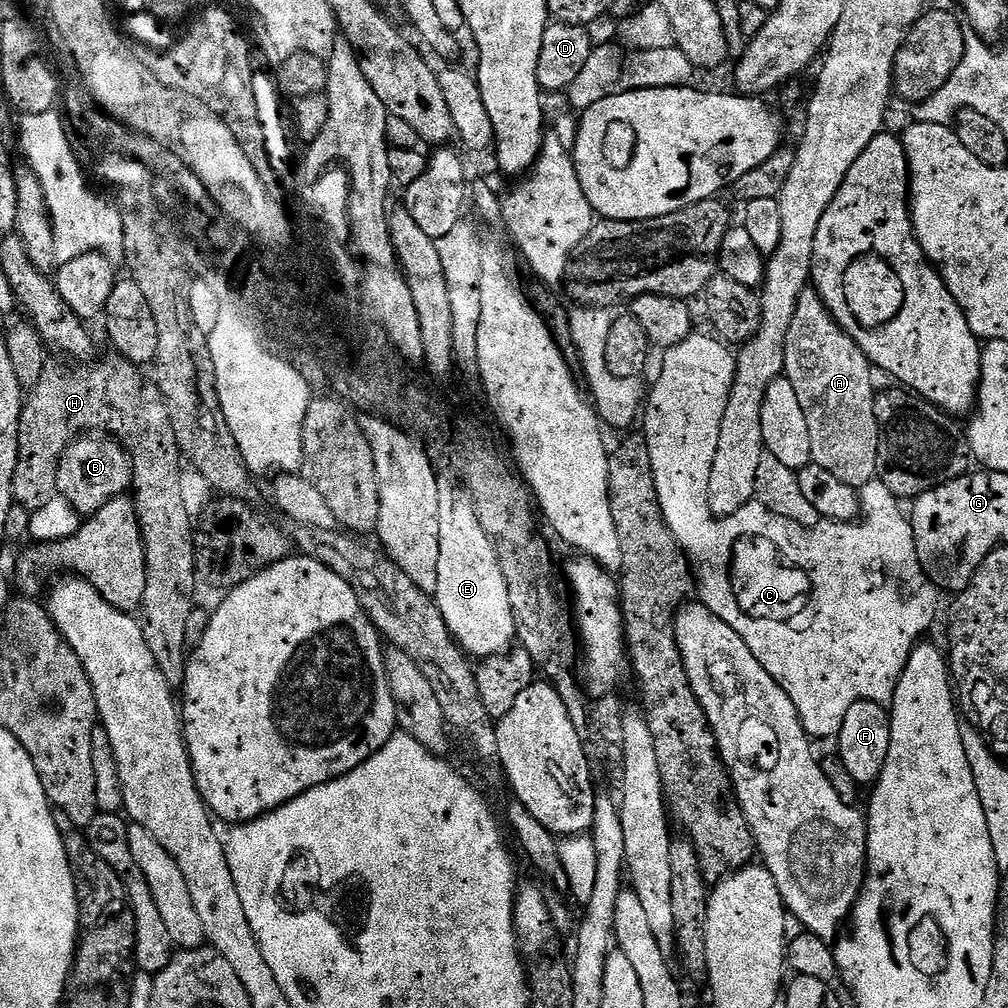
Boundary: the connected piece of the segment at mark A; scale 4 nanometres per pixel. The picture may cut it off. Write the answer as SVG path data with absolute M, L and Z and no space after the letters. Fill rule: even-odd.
M809 286L798 298L790 330L786 330L784 376L798 393L806 427L810 429L812 463L857 490L877 479L880 431L874 418L877 388L870 382L873 366L858 342L838 326L816 289Z

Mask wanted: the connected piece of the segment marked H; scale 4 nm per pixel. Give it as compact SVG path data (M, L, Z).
M111 354L112 356L108 356L105 360L100 360L97 364L88 364L92 362L80 362L77 368L67 368L64 364L56 364L53 363L51 367L45 371L44 379L40 381L39 384L36 385L35 388L31 389L30 395L27 397L26 403L24 405L24 409L22 410L22 418L20 419L20 457L18 458L18 466L16 467L16 473L14 474L14 486L12 487L12 498L13 501L17 505L20 504L24 508L29 508L29 513L35 514L37 510L39 510L42 506L46 506L47 504L52 503L53 498L58 495L56 490L56 483L58 482L58 466L60 465L60 459L64 457L64 452L68 449L68 445L72 443L73 440L83 437L85 434L107 434L111 439L118 440L120 445L124 447L124 451L128 453L129 456L132 457L132 486L130 489L131 495L134 497L136 502L136 513L138 514L138 518L140 519L140 529L142 530L142 538L144 539L144 557L146 558L146 594L144 595L144 603L142 605L142 613L144 612L144 616L142 615L142 627L144 629L144 637L146 638L146 644L150 646L150 654L154 654L154 660L158 662L158 668L162 670L162 674L166 674L166 678L168 679L169 684L173 686L183 685L184 682L184 667L188 665L188 656L186 653L189 651L186 646L186 621L190 619L190 614L192 613L194 607L194 601L192 599L196 596L196 584L198 585L198 577L196 575L196 534L194 531L194 516L191 516L188 513L188 508L184 505L184 488L180 485L180 464L182 465L182 453L180 447L178 446L178 438L174 434L174 426L170 422L170 414L168 413L168 406L164 402L164 397L160 395L159 388L155 386L149 386L147 388L144 385L144 376L139 367L133 364L132 361L128 360L127 357L119 355L119 354Z

